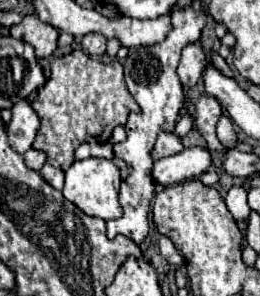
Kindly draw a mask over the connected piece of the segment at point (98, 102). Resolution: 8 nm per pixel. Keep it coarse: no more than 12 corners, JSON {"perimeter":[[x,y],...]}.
{"perimeter":[[52,61],[34,149],[68,169],[138,103],[120,61]]}

